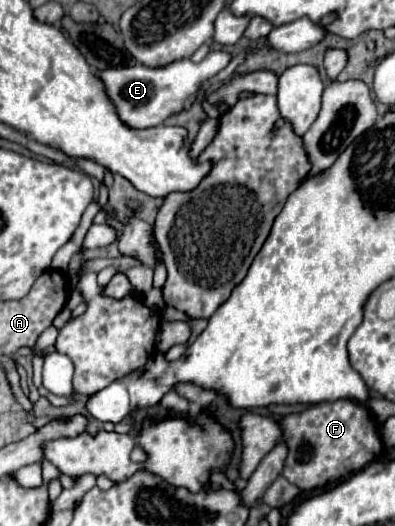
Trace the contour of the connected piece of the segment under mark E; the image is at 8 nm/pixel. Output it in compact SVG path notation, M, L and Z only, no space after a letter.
M211 50L199 64L191 62L189 58L175 60L161 68L149 68L145 64L137 64L131 68L103 70L99 72L99 78L103 78L107 86L107 94L111 94L111 100L119 110L119 118L123 118L127 126L147 128L147 126L163 124L171 114L189 110L197 100L197 94L201 92L201 84L207 78L221 72L231 62L231 58L233 56L225 50Z

